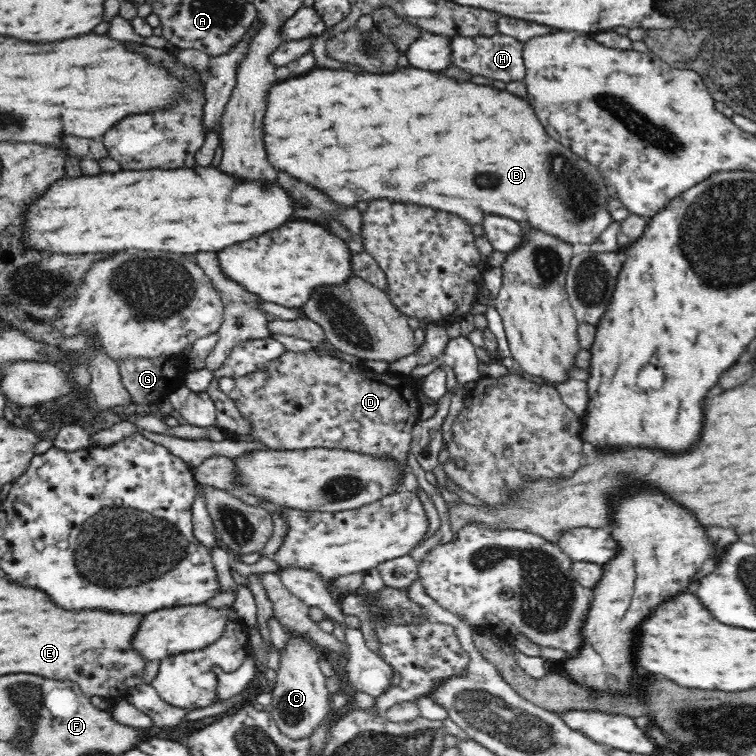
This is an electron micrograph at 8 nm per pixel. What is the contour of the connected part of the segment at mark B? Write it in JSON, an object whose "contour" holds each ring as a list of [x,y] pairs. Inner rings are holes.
{"contour":[[[410,66],[382,76],[323,67],[309,72],[304,78],[286,79],[270,88],[264,114],[264,146],[276,170],[324,192],[340,206],[386,198],[451,212],[471,225],[481,224],[486,214],[499,214],[525,221],[572,245],[596,242],[613,222],[606,209],[611,198],[604,177],[552,138],[527,100],[472,82],[458,84],[436,72],[412,70]],[[484,154],[504,156],[492,162]]]}

